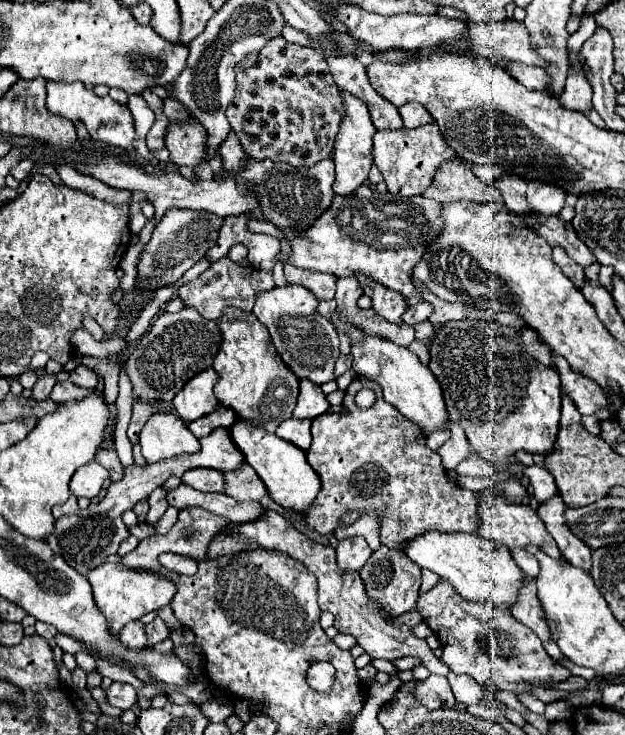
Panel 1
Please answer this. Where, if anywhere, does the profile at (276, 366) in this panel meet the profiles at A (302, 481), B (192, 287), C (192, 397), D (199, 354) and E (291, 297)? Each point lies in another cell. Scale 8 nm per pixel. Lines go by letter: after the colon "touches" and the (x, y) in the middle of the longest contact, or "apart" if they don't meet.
A: touches (255, 425)
B: touches (236, 307)
C: touches (215, 383)
D: touches (220, 342)
E: touches (274, 346)

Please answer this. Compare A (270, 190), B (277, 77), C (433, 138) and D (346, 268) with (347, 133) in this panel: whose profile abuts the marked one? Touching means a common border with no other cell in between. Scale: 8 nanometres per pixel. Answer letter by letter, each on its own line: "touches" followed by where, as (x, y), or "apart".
A: touches (334, 176)
B: touches (339, 122)
C: touches (372, 146)
D: touches (349, 193)

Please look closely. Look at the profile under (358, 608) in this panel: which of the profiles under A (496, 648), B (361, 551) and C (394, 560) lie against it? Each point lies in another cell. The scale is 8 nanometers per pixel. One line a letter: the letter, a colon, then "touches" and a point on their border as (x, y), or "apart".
A: touches (458, 673)
B: touches (340, 566)
C: touches (378, 602)

